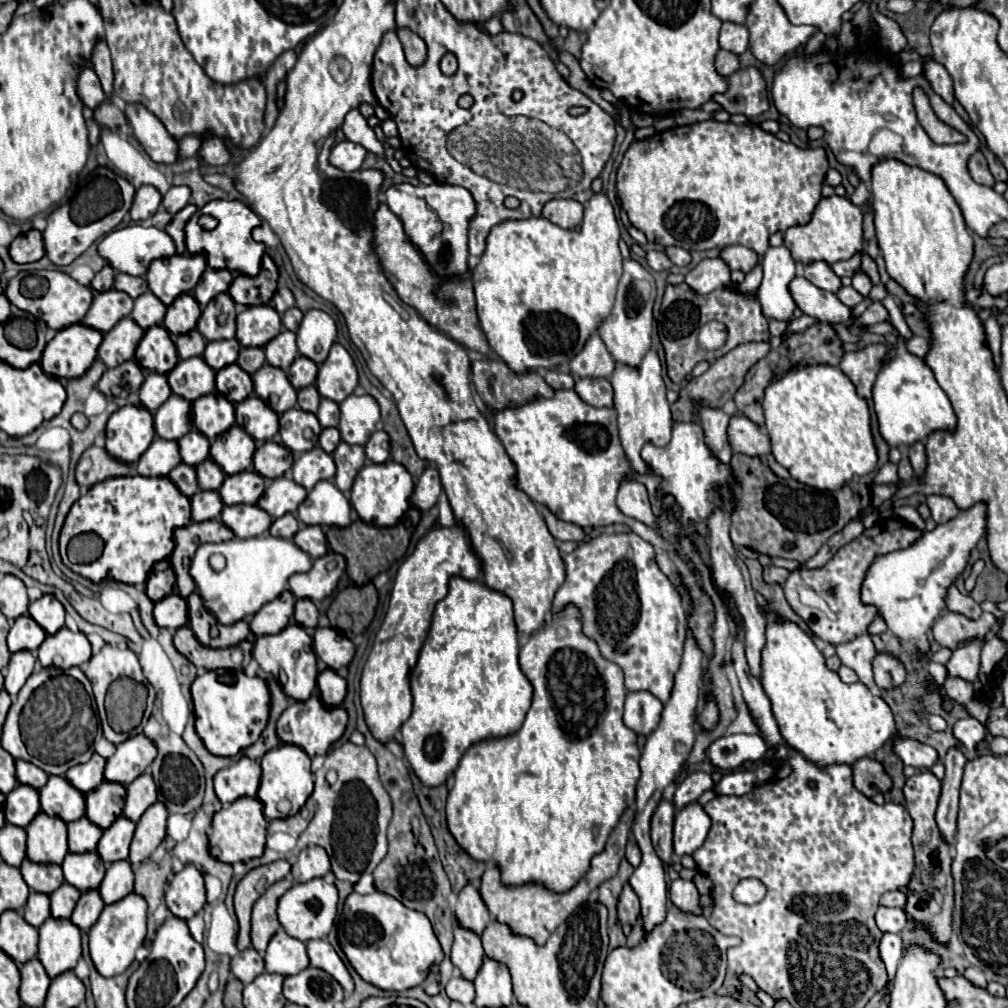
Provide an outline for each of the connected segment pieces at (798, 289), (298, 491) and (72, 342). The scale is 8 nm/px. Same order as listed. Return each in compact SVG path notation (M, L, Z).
M796 276L790 286L788 286L796 306L808 314L818 318L820 322L842 322L842 324L852 324L854 316L848 306L844 306L836 294L824 292L812 282L808 282L804 276Z
M282 476L276 480L270 480L264 494L260 496L258 506L270 514L272 520L284 516L284 514L296 514L300 502L306 498L306 490L296 484L292 478Z
M82 324L58 330L46 344L42 354L42 370L58 380L72 380L86 374L96 360L96 350L102 342L102 334Z

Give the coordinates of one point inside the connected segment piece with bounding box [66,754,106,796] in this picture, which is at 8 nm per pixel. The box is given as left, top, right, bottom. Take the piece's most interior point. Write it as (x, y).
(86, 777)

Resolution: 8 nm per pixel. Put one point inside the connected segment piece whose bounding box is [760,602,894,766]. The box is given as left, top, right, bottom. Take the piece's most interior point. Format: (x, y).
(830, 722)

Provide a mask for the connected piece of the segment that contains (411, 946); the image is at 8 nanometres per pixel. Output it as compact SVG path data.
M352 892L346 898L338 918L338 942L362 980L388 992L420 986L430 966L444 958L428 918L384 892L372 892L366 896Z

